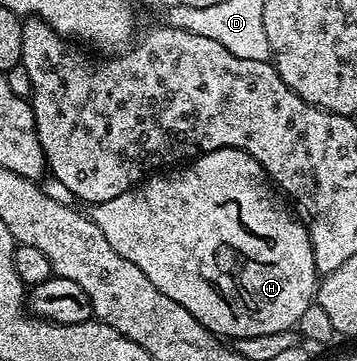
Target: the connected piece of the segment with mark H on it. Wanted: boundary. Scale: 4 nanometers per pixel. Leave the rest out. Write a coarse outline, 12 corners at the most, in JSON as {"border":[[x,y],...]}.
{"border":[[222,147],[94,204],[216,337],[298,328],[313,245]]}

